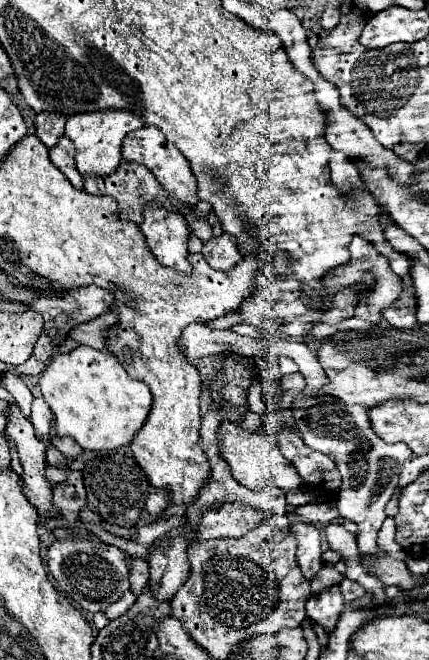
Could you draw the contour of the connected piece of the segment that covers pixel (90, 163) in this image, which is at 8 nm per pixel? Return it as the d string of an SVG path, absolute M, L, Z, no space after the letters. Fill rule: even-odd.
M105 109L105 111L93 111L93 113L77 113L69 115L65 125L65 135L75 145L75 165L81 175L107 175L115 171L115 167L121 163L121 141L127 133L141 129L143 117L131 115L123 109Z

